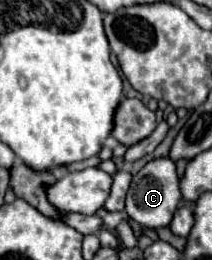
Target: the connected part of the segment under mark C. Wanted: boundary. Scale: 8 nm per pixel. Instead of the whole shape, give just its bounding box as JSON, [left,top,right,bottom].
[126,157,182,229]

